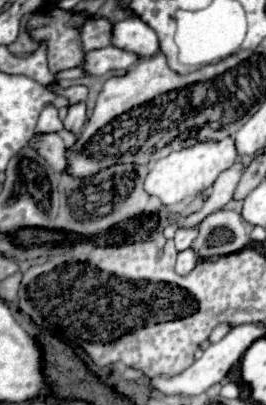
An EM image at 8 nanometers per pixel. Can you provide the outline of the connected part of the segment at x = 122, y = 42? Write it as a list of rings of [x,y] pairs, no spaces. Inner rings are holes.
[[[128,16],[112,28],[112,44],[140,58],[150,58],[158,52],[156,32],[136,16]]]

